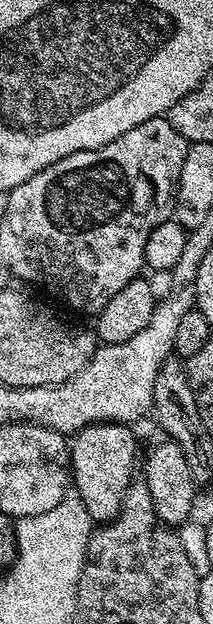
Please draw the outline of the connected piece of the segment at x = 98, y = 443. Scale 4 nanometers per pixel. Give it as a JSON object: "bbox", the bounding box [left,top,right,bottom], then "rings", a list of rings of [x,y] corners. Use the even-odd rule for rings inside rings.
{"bbox":[72,422,137,523],"rings":[[[102,422],[89,425],[79,430],[72,443],[72,481],[76,483],[77,496],[81,498],[91,520],[96,523],[109,523],[115,517],[110,513],[98,513],[94,509],[94,501],[98,501],[98,485],[122,485],[118,481],[118,465],[126,465],[126,469],[137,470],[136,439],[131,431],[131,426],[121,422]],[[94,453],[110,453],[110,457],[102,457],[102,461],[94,461]]]}

